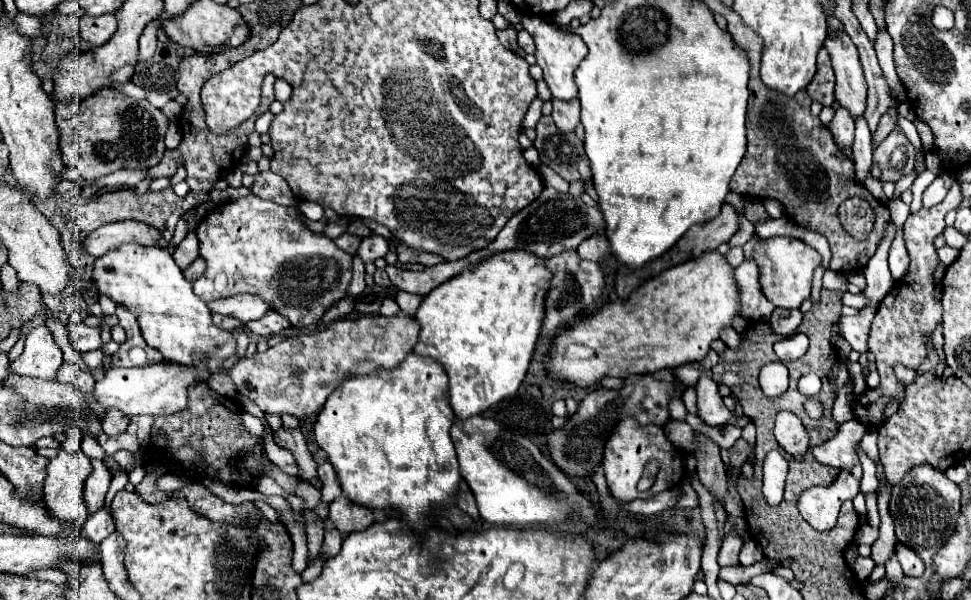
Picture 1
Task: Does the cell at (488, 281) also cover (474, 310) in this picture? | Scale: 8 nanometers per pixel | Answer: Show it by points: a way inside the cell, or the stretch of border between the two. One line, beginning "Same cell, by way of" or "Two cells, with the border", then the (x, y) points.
Same cell, by way of (471, 298)

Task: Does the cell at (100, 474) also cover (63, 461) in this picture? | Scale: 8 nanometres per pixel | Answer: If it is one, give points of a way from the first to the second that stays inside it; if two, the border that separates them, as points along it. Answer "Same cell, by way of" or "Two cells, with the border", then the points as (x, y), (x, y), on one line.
Two cells, with the border (89, 516), (88, 507), (86, 506), (84, 500), (84, 488), (87, 479), (90, 477), (90, 474), (93, 470), (93, 464), (91, 460)

